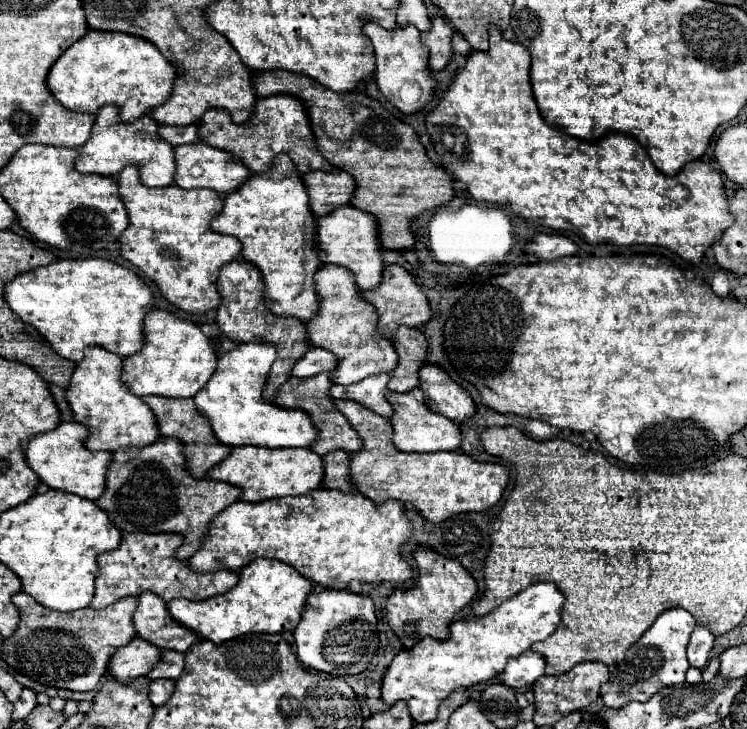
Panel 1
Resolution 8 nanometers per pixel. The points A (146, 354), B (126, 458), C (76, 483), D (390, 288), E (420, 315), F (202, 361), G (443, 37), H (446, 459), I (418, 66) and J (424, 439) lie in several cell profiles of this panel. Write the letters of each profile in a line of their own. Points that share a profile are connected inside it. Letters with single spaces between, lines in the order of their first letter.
A F
B
C
D E
G
H
I
J

